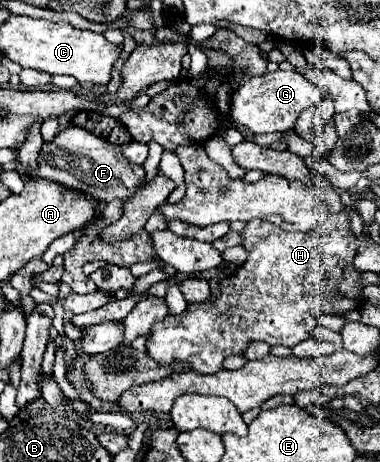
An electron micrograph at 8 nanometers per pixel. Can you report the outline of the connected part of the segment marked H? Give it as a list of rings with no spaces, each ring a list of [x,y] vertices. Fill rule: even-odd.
[[[330,214],[326,222],[318,224],[310,232],[286,232],[264,220],[250,220],[242,230],[242,246],[248,250],[248,260],[232,274],[220,280],[220,296],[206,298],[198,304],[172,316],[168,314],[162,322],[152,324],[146,350],[158,364],[186,362],[190,370],[198,374],[216,374],[222,370],[222,362],[232,354],[244,354],[250,342],[266,342],[268,346],[288,346],[306,340],[314,330],[314,318],[318,314],[344,314],[360,308],[362,304],[362,272],[354,268],[358,254],[358,238],[350,230],[348,214]]]

